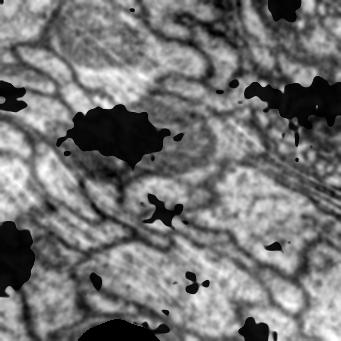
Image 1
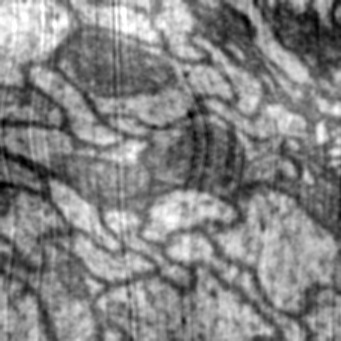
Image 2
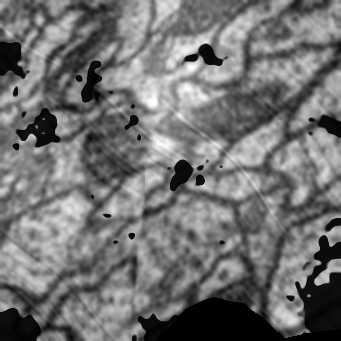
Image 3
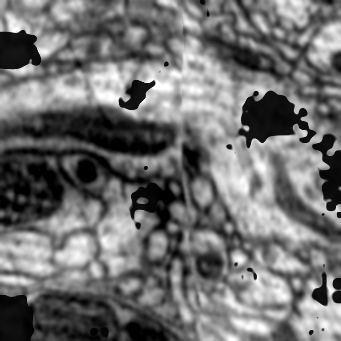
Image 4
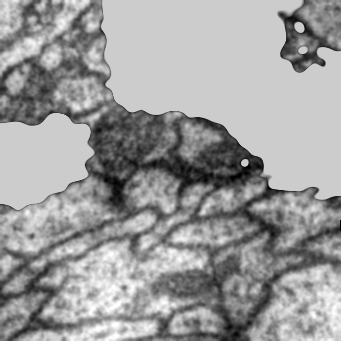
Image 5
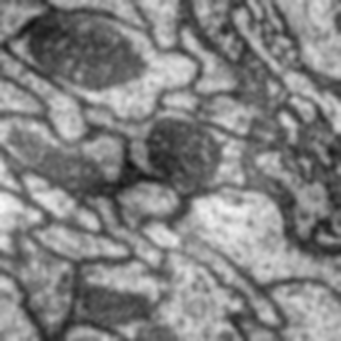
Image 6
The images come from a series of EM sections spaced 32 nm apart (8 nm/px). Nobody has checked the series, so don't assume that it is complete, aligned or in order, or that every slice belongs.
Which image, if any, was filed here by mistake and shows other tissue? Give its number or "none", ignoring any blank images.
4

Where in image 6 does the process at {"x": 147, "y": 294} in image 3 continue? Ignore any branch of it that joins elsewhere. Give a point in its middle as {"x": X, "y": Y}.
{"x": 183, "y": 302}

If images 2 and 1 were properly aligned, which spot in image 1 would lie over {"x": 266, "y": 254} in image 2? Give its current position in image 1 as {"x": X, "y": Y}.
{"x": 240, "y": 218}

